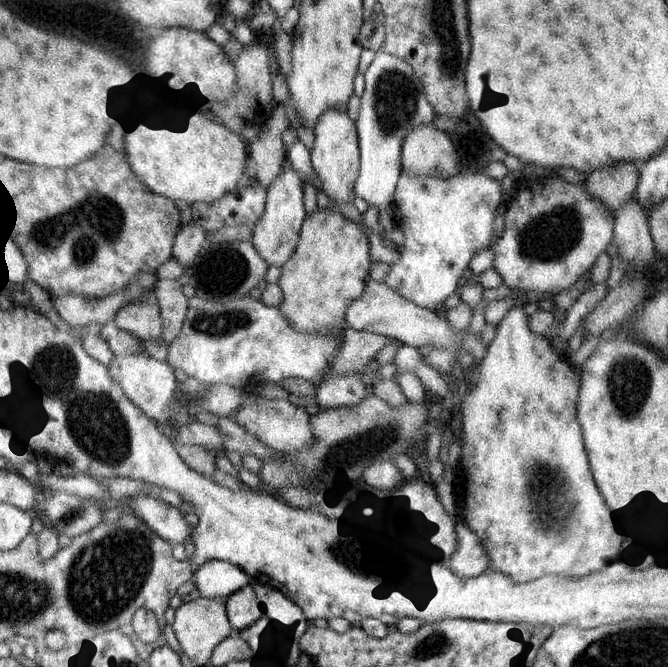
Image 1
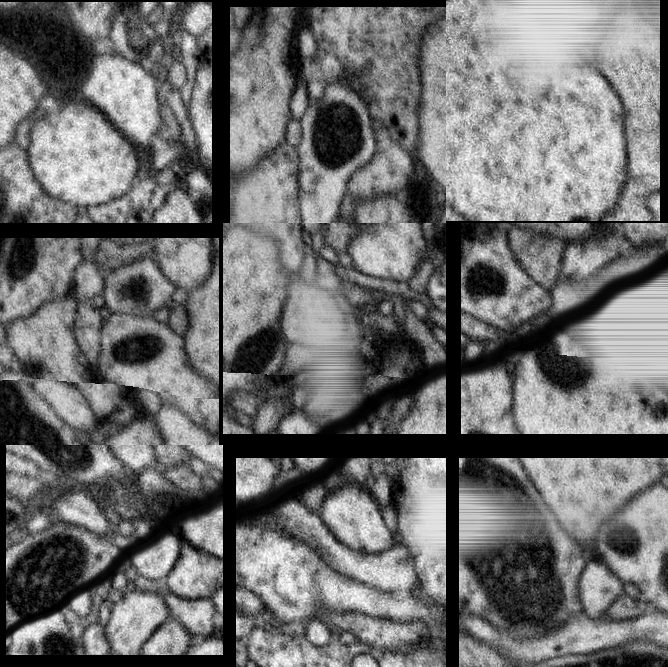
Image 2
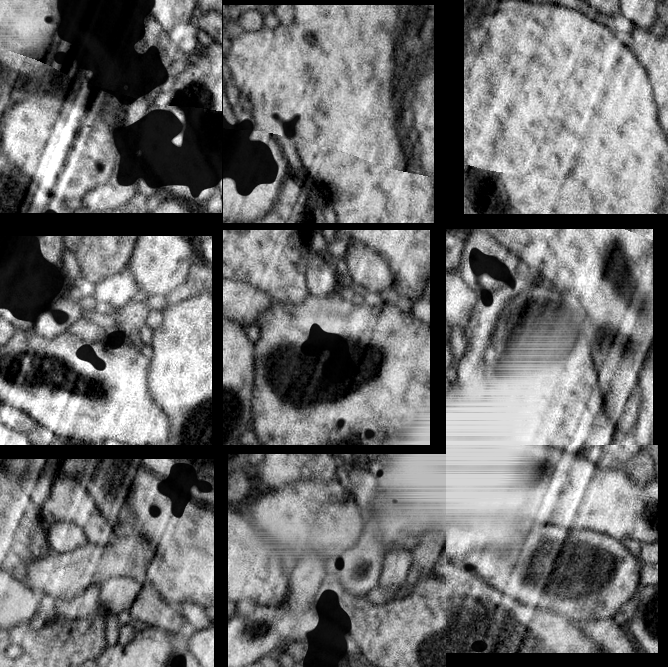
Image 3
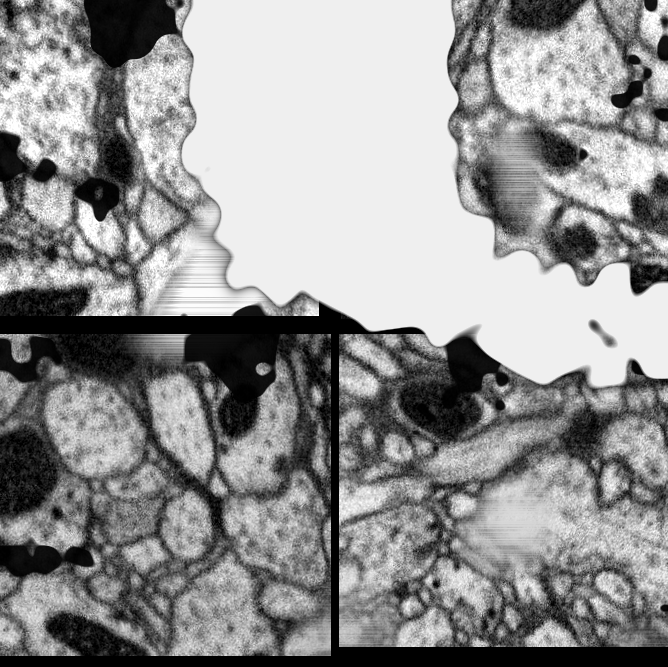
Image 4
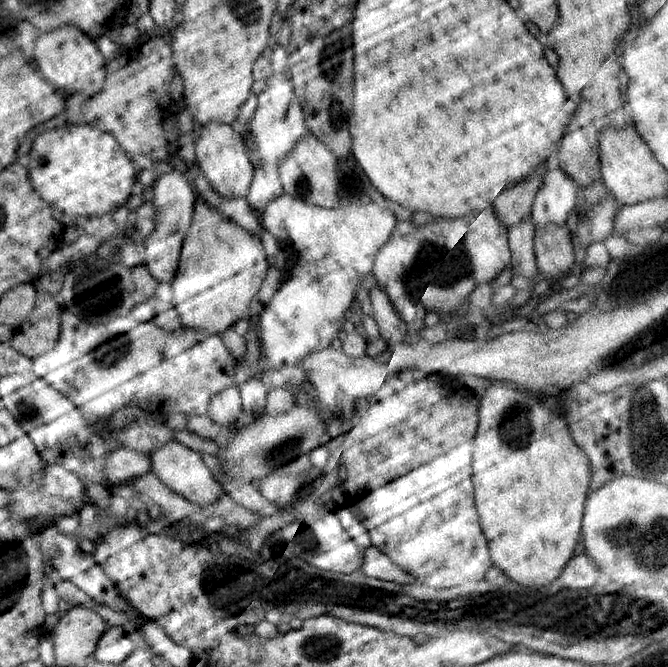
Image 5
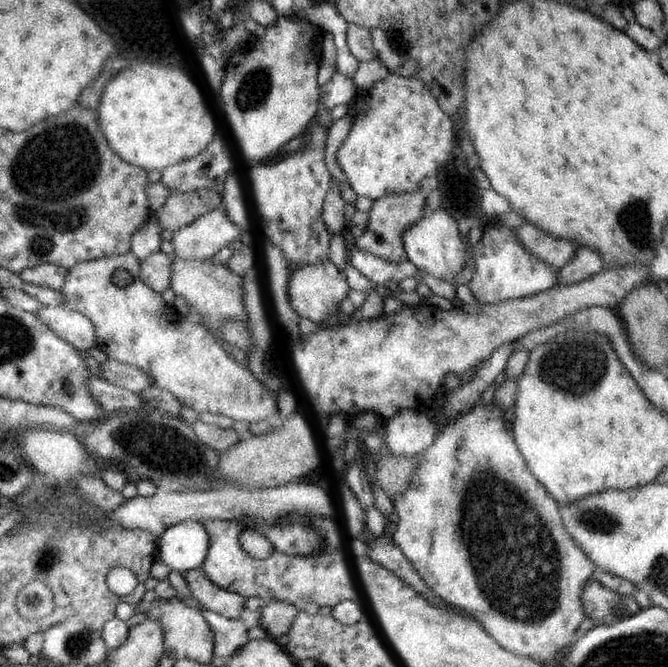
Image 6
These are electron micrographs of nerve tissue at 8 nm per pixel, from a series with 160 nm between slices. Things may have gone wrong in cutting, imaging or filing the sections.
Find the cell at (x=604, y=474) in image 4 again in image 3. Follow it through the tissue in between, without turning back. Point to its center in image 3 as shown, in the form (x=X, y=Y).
(x=235, y=644)

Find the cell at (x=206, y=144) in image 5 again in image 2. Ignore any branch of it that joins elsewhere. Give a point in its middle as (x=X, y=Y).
(x=266, y=210)

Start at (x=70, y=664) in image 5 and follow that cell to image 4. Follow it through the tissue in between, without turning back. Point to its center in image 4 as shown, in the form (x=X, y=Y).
(x=434, y=631)

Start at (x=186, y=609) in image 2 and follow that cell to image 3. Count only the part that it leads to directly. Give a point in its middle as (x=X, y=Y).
(x=149, y=608)

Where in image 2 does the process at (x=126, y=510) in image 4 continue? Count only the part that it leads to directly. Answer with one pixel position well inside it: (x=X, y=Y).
(x=110, y=255)

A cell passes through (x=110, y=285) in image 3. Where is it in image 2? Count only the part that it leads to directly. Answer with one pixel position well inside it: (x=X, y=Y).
(x=141, y=288)

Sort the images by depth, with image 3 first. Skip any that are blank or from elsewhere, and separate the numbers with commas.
3, 4, 6, 2, 1, 5

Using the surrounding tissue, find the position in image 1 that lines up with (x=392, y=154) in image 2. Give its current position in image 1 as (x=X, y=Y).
(x=449, y=114)

